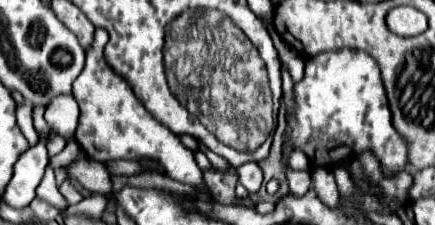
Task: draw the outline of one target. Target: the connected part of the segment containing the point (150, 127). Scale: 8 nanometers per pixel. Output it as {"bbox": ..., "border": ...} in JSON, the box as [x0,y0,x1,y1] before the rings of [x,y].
{"bbox":[73,28,205,186],"border":[[[103,28],[95,30],[91,48],[87,48],[87,62],[83,72],[73,84],[73,98],[77,100],[81,114],[75,130],[75,142],[81,146],[87,158],[109,162],[109,160],[155,160],[167,170],[173,180],[189,186],[205,186],[203,172],[199,170],[195,156],[181,140],[163,124],[159,124],[143,102],[135,96],[133,88],[121,78],[103,56],[103,48],[109,36]]]}

